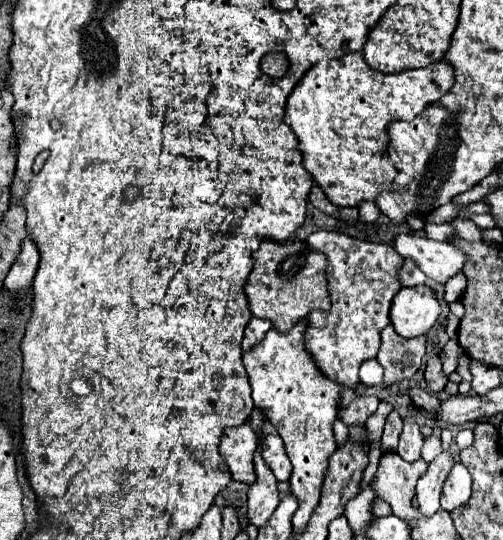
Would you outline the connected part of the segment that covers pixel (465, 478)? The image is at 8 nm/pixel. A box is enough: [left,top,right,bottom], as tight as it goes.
[441,462,471,512]

